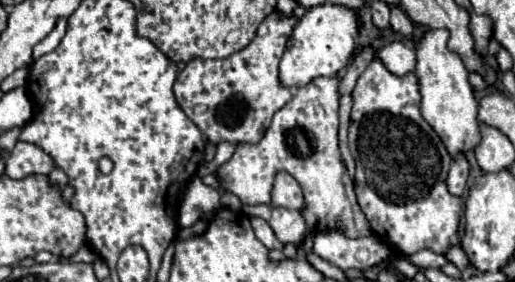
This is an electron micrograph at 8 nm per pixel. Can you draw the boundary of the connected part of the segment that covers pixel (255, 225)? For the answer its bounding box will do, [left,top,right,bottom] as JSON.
[250,217,282,249]

